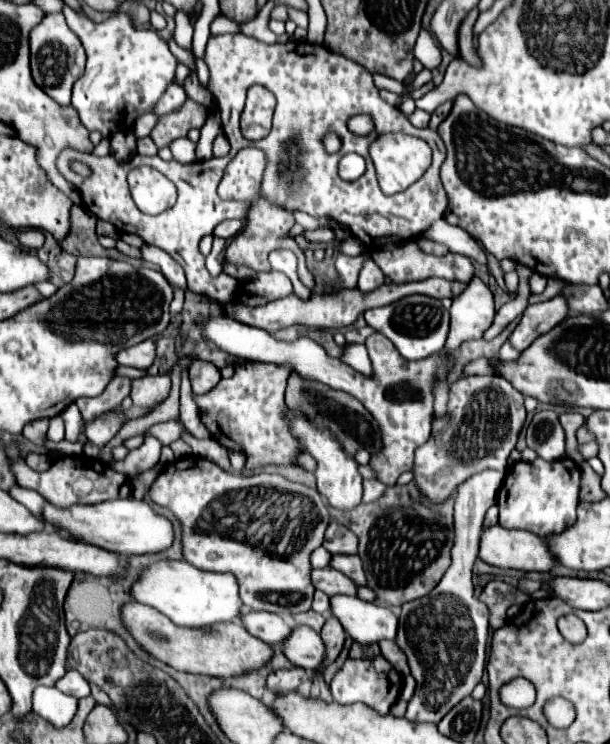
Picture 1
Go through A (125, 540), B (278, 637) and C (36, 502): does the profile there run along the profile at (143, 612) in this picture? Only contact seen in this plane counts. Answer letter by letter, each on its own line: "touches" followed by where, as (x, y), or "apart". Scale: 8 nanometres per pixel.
A: apart
B: touches (253, 634)
C: apart

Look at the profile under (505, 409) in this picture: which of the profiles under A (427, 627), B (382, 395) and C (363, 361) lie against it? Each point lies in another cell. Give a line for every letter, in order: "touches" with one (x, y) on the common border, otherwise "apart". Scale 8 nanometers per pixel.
A: touches (476, 473)
B: touches (423, 444)
C: apart

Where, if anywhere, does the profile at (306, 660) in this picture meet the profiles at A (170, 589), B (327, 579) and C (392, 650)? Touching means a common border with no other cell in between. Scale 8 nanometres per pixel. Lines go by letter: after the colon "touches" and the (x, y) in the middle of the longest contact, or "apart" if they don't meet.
A: apart
B: apart
C: apart

